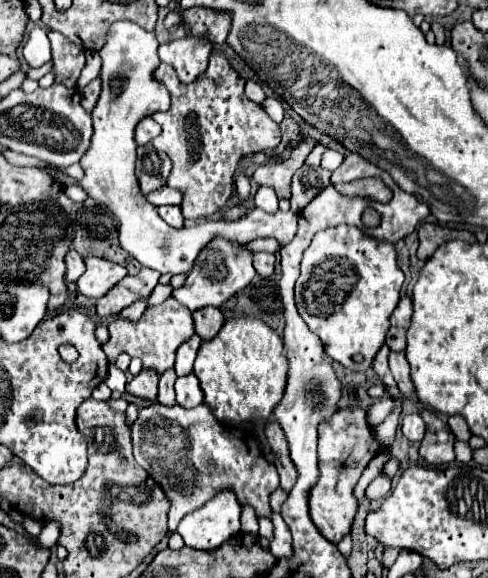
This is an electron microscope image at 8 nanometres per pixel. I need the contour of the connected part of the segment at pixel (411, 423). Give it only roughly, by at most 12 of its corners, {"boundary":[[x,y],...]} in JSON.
{"boundary":[[420,415],[402,417],[402,433],[420,443],[426,425]]}

